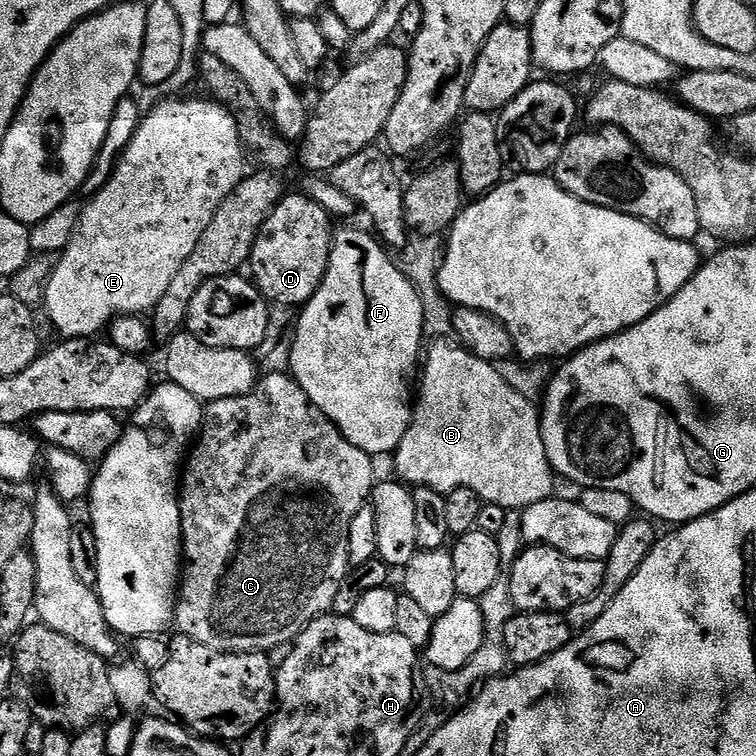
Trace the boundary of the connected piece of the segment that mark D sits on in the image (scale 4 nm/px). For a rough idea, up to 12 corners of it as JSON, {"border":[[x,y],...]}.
{"border":[[288,194],[258,230],[251,279],[303,306],[328,269],[333,217]]}

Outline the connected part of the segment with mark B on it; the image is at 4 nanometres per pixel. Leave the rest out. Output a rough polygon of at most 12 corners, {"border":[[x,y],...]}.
{"border":[[433,339],[395,475],[521,510],[553,495],[541,409]]}

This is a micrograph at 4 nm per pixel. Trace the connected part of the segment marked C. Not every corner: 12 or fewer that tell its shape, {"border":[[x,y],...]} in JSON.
{"border":[[291,375],[211,401],[175,631],[271,653],[331,613],[378,480]]}

